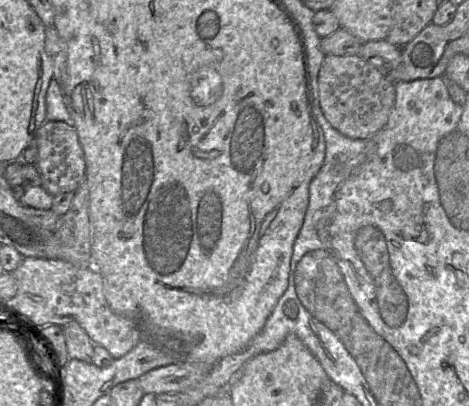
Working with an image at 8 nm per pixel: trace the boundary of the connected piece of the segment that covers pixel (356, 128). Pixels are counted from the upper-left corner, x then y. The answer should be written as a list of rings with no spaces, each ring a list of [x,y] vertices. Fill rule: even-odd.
[[[357,55],[325,56],[318,74],[319,102],[327,121],[341,134],[366,139],[387,123],[395,103],[395,83]]]

